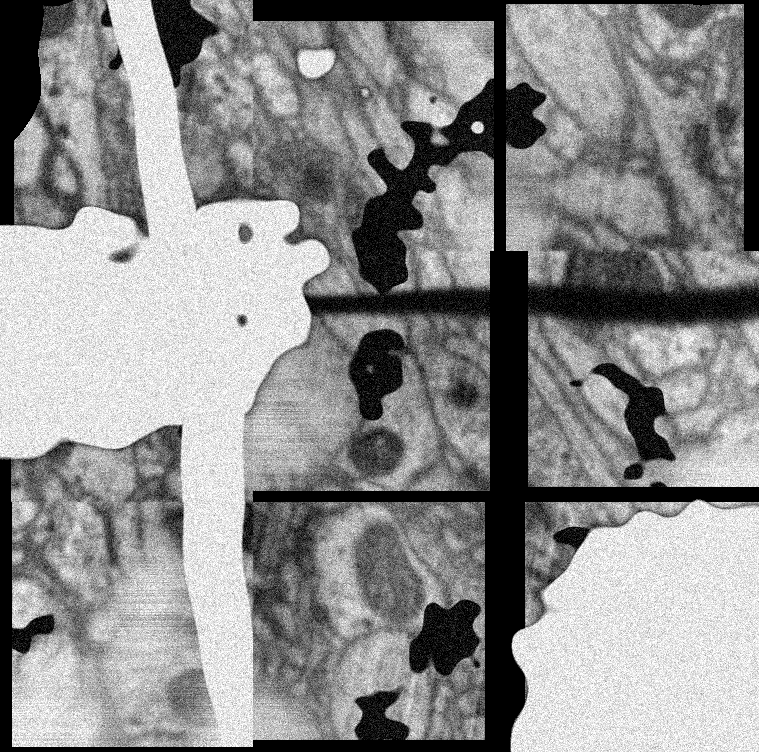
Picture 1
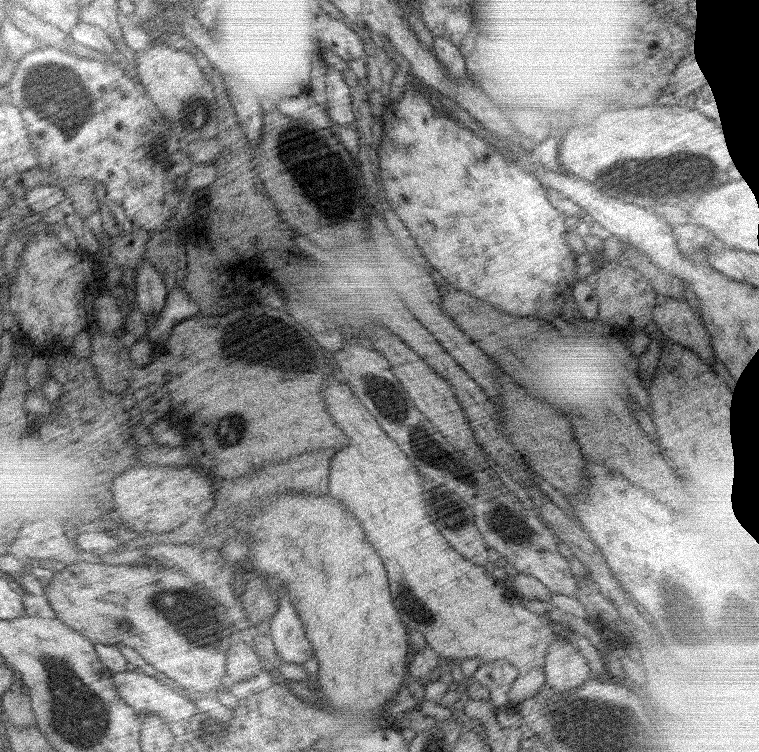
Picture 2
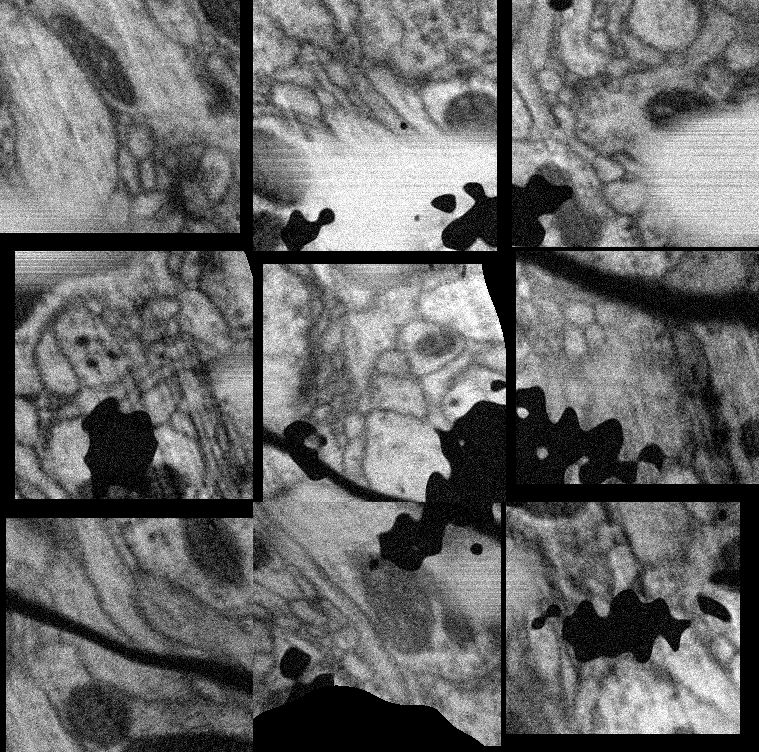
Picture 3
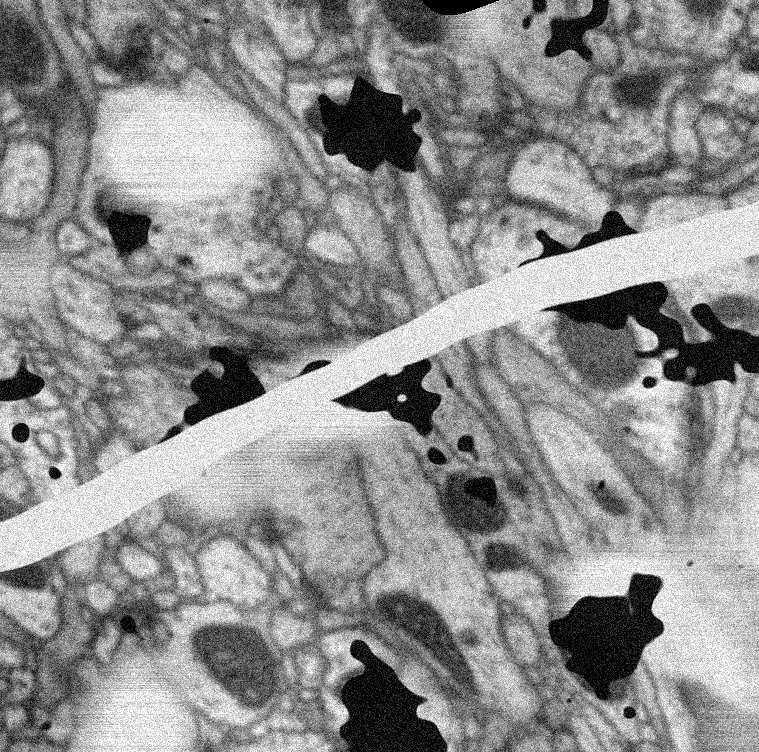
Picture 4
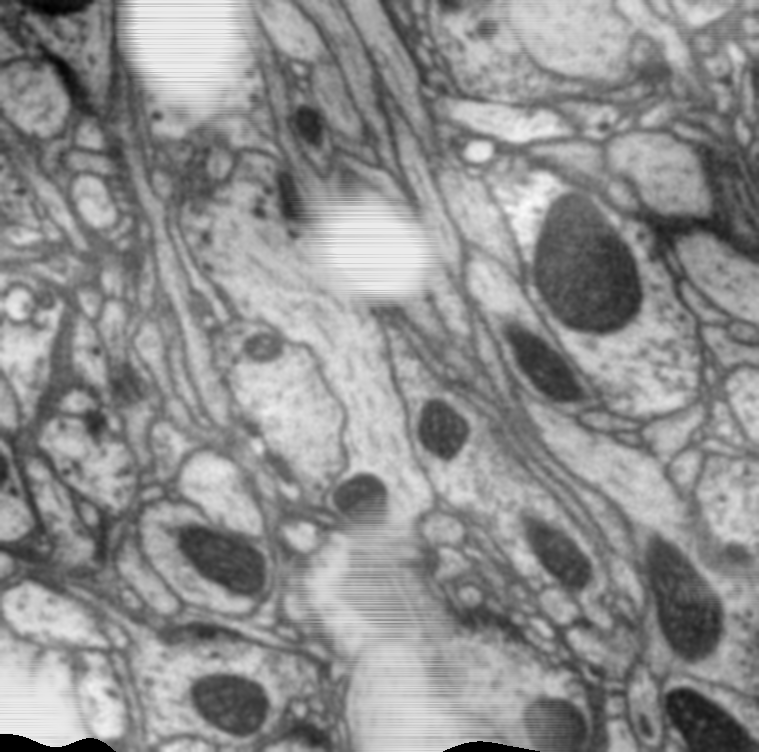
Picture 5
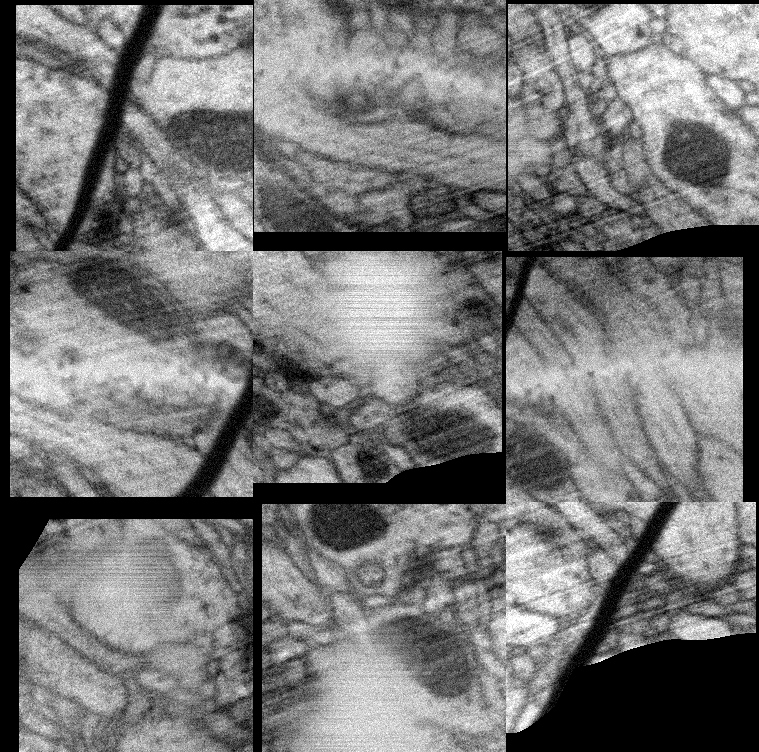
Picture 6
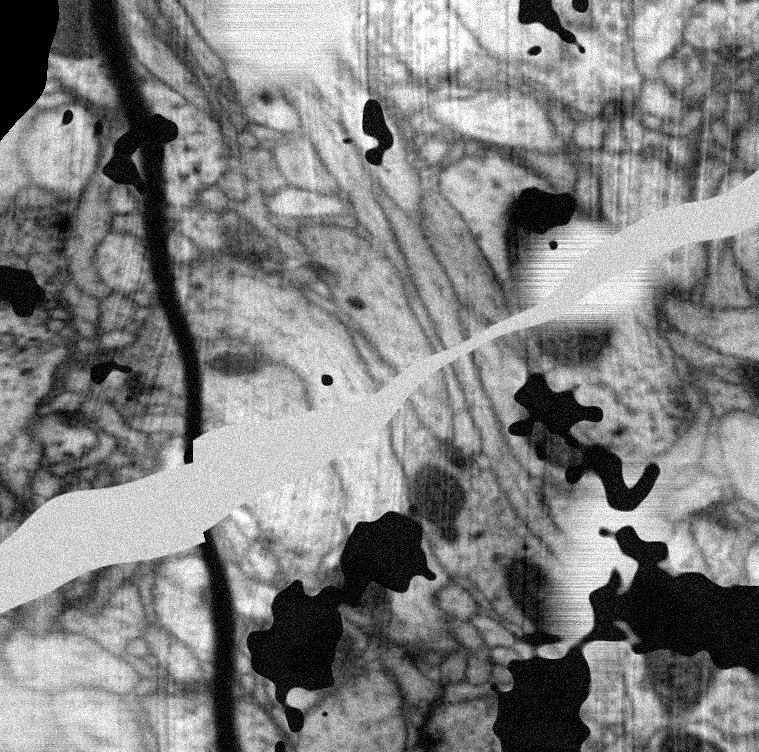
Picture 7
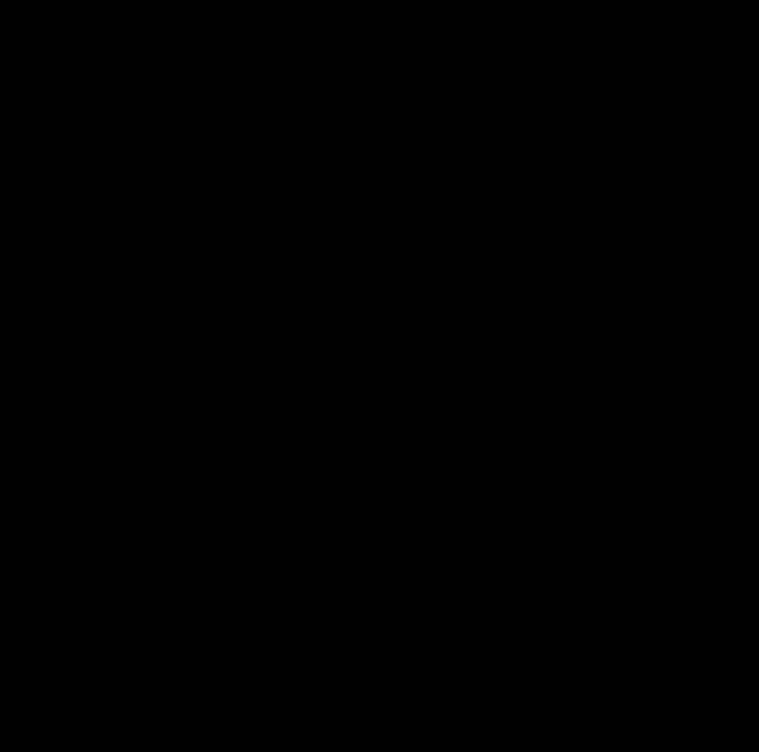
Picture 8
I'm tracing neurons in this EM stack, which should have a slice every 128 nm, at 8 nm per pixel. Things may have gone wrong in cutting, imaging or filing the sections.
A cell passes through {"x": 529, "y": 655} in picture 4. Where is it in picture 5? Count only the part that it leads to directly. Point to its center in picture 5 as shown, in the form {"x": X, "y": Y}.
{"x": 437, "y": 529}

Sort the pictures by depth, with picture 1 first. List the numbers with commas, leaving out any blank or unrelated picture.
1, 5, 7, 4, 3, 2, 6

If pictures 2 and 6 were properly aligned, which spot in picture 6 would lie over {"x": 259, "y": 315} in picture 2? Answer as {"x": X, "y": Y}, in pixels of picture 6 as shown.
{"x": 102, "y": 263}

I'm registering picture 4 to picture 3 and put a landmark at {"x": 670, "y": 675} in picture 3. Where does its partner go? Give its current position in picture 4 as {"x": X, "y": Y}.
{"x": 554, "y": 200}

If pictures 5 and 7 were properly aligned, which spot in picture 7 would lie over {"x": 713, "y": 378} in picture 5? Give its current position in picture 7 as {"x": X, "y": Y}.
{"x": 703, "y": 417}

